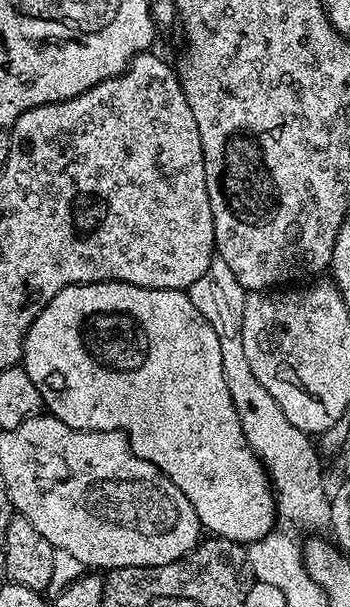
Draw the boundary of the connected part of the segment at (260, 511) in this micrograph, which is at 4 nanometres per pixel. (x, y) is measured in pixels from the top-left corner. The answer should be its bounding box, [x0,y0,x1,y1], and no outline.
[20,283,275,545]

